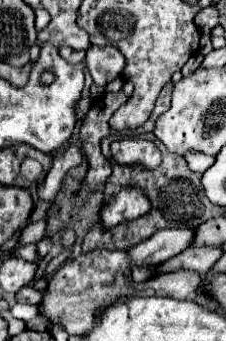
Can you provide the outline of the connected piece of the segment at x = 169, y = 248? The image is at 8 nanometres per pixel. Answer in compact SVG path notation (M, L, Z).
M163 229L157 231L147 243L139 243L129 251L131 265L159 265L181 251L189 249L195 239L193 229Z

